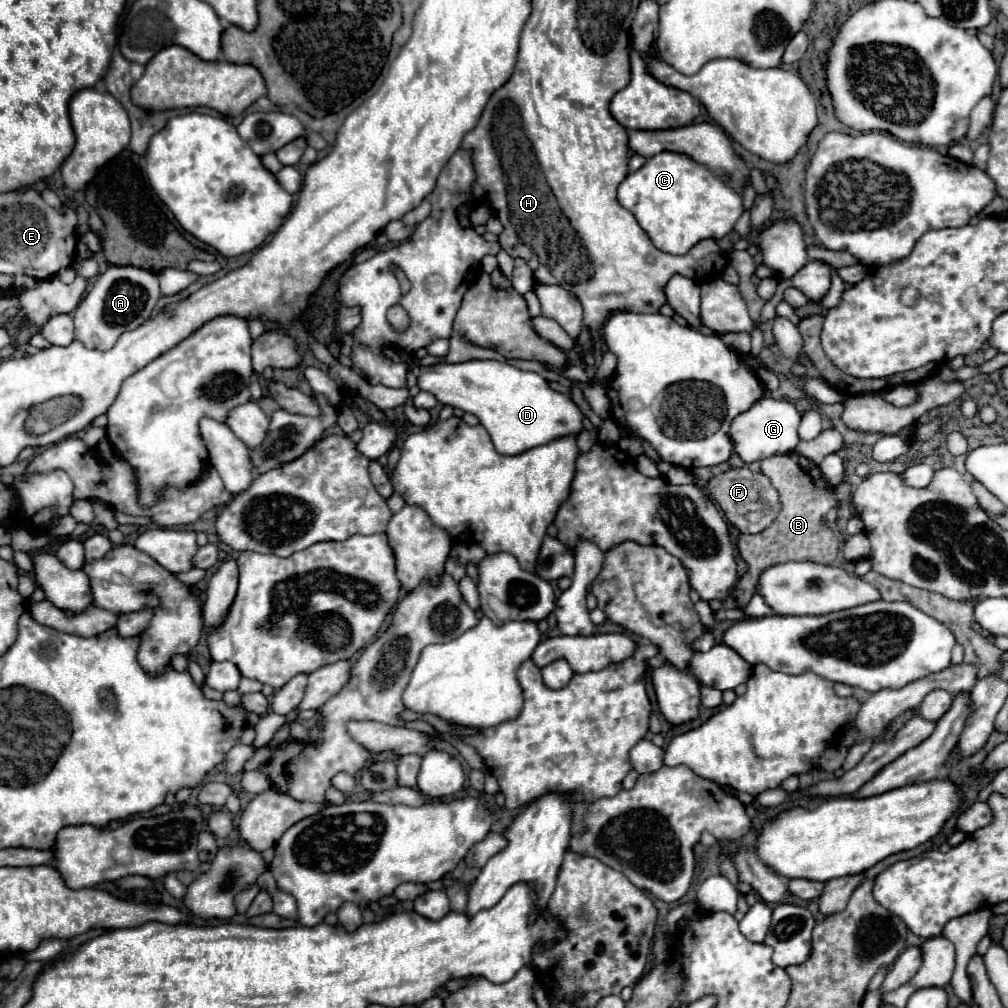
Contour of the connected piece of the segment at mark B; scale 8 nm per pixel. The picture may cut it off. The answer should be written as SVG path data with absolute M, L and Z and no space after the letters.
M786 452L762 460L760 470L776 486L782 508L776 520L762 532L738 536L738 552L742 560L748 564L748 572L736 582L732 590L732 598L736 600L738 608L744 608L748 600L754 596L758 574L766 566L778 562L790 562L790 560L812 560L812 562L832 564L838 554L838 536L828 526L824 526L824 516L828 514L828 510L838 506L836 488L824 480L818 464L800 456L798 452Z

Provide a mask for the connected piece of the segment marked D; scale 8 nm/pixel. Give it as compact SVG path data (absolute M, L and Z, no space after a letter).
M470 360L462 364L420 366L418 386L434 394L440 404L476 414L500 454L522 454L534 446L582 432L582 412L572 398L552 390L540 374L524 372L504 362Z

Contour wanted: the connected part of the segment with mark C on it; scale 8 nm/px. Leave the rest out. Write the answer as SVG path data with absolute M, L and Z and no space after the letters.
M660 152L648 158L648 162L640 170L628 174L618 188L618 202L634 214L642 230L652 238L654 246L668 254L686 254L690 246L694 246L704 238L714 238L714 240L724 238L726 234L732 232L736 220L744 212L740 192L732 190L724 180L714 176L704 164L694 162L690 156L678 152Z

